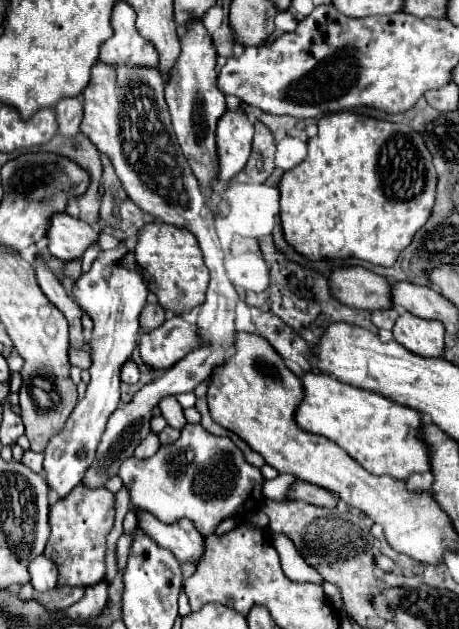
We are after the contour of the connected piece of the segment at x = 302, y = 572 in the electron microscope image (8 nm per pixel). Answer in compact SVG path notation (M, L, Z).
M265 529L267 539L271 541L271 545L277 549L279 557L281 557L281 567L283 573L291 579L291 581L299 581L299 583L323 583L323 577L305 563L305 559L301 559L301 555L297 555L297 549L293 547L293 541L289 541L287 535L275 535L271 531Z

